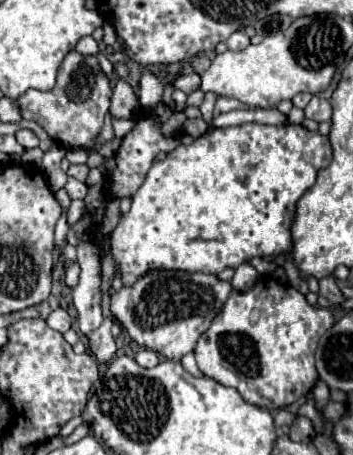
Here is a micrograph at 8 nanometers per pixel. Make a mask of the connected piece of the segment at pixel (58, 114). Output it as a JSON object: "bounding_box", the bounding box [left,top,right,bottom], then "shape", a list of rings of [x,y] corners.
{"bounding_box":[17,50,111,148],"shape":[[[71,50],[59,66],[57,84],[49,92],[27,90],[19,96],[17,104],[21,108],[21,116],[25,120],[35,120],[45,128],[45,132],[65,148],[89,148],[101,126],[103,118],[109,112],[111,86],[107,76],[101,72],[97,56],[83,56]]]}

